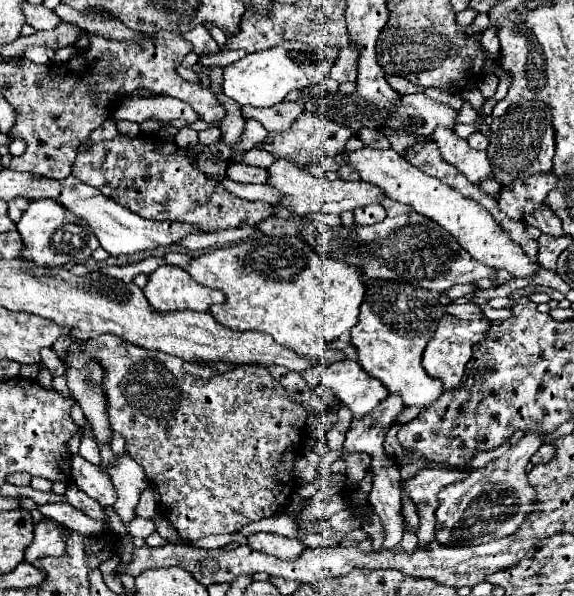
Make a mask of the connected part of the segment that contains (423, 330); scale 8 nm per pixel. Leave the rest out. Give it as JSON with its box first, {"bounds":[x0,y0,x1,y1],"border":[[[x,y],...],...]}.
{"bounds":[350,280,444,408],"border":[[[372,280],[366,286],[368,294],[360,306],[360,322],[350,332],[352,344],[358,348],[360,366],[382,380],[390,394],[398,394],[404,406],[428,408],[444,392],[442,380],[428,376],[420,364],[422,352],[444,314],[438,302],[440,294],[388,280]]]}

